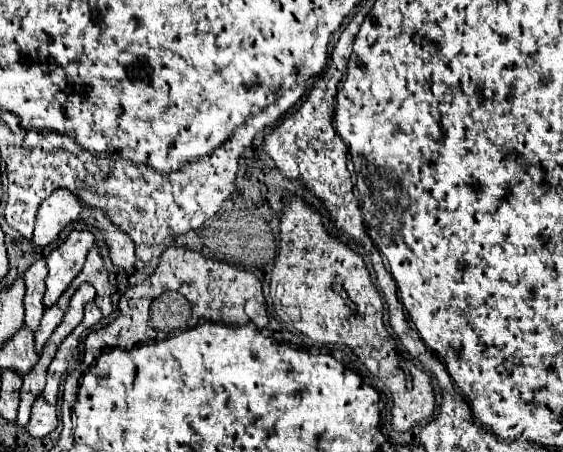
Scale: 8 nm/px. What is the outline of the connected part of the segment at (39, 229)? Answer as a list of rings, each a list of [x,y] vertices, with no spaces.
[[[59,189],[55,191],[47,201],[37,211],[37,221],[35,221],[35,231],[33,231],[33,243],[39,247],[49,245],[51,241],[57,239],[59,235],[59,205],[83,205],[73,197],[69,189]]]

